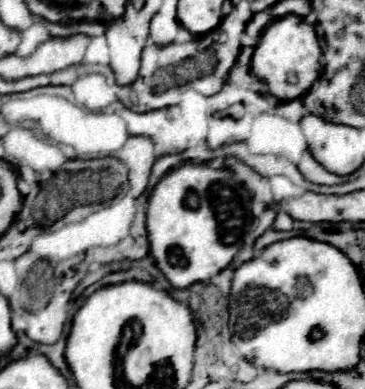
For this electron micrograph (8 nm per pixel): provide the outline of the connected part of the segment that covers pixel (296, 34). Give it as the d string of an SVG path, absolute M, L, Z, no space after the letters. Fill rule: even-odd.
M300 16L276 18L260 36L260 42L252 56L252 74L256 74L266 86L268 92L278 100L294 100L304 96L314 80L320 76L320 44L314 32L314 26Z

